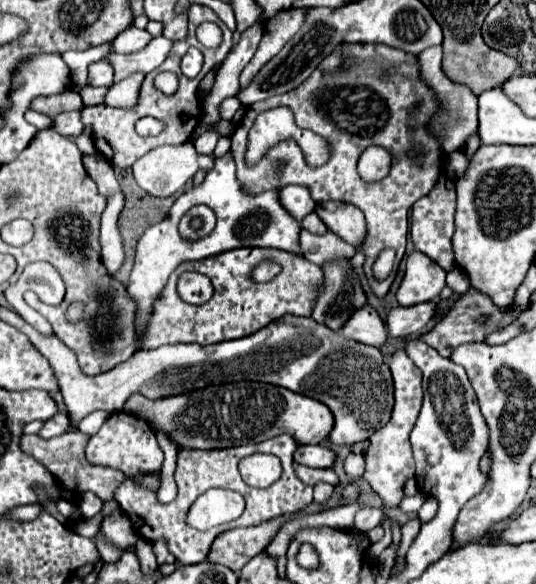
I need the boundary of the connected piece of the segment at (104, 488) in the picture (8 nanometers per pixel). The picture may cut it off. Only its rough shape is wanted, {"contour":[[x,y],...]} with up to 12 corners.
{"contour":[[24,435],[20,449],[68,491],[112,501],[124,473],[90,465],[88,435]]}

